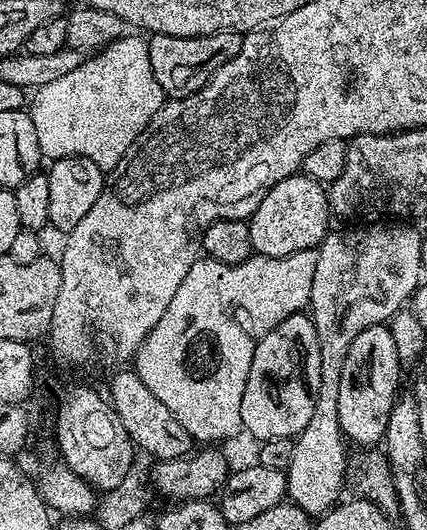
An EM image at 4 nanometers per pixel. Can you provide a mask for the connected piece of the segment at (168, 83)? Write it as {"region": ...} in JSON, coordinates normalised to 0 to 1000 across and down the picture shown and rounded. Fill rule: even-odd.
{"region":[[[518,58],[504,66],[471,66],[447,74],[351,66],[347,108],[356,115],[356,138],[391,181],[450,179],[473,162],[494,130],[532,119],[553,108],[553,100],[562,100],[567,75],[569,68],[555,58]]]}

